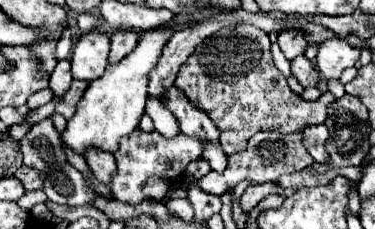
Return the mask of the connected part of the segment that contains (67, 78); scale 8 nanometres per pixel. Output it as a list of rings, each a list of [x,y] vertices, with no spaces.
[[[64,59],[64,61],[58,61],[56,69],[52,71],[50,75],[50,89],[54,91],[54,95],[62,97],[68,89],[70,89],[70,83],[72,83],[72,75],[70,75],[70,61]]]

